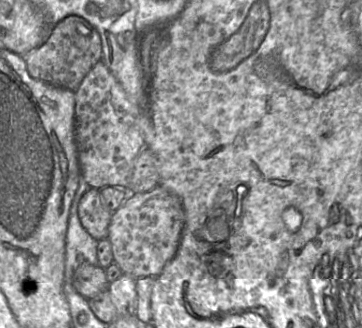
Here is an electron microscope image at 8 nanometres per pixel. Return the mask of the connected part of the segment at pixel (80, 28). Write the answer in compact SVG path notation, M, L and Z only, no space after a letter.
M68 16L51 29L50 37L24 56L30 76L38 81L75 91L93 66L102 61L98 31L80 16Z

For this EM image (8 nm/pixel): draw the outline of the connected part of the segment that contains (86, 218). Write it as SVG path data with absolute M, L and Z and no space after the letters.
M90 188L80 200L78 215L82 226L96 240L108 238L112 212L101 201L100 190Z

